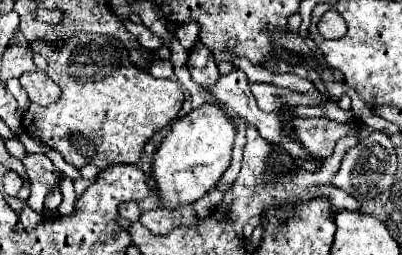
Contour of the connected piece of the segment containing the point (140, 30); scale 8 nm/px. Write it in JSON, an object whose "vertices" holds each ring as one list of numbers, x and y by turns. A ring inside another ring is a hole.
{"vertices":[[124,21,124,25,126,25,126,29,138,39,138,43,144,47,144,49,148,49,148,47,162,47,164,45,164,41,156,35,156,33,152,33,146,25,136,25,136,23,132,23,132,21]]}

